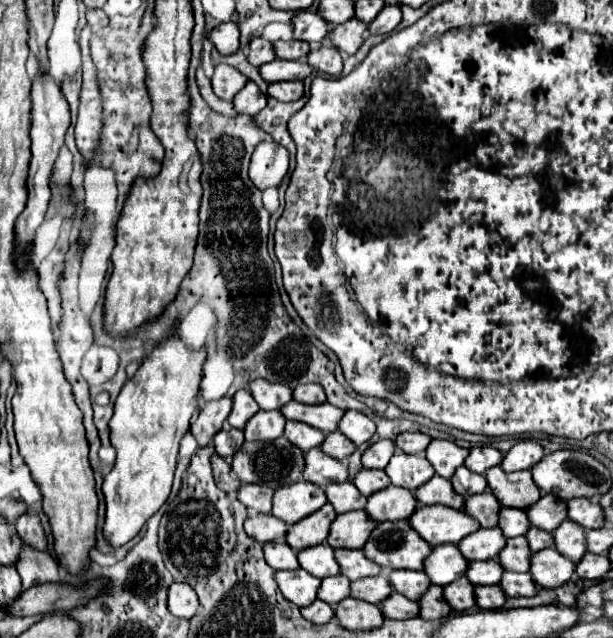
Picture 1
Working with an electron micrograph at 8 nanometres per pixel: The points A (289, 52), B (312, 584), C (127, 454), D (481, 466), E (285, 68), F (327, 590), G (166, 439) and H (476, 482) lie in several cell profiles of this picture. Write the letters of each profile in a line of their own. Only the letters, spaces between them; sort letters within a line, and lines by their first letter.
A
B
C G
D
E
F
H

